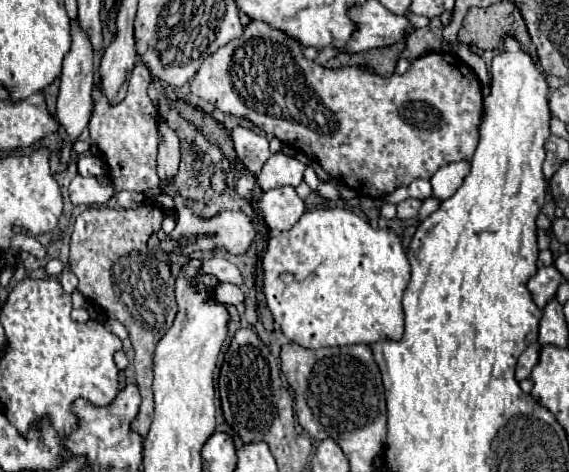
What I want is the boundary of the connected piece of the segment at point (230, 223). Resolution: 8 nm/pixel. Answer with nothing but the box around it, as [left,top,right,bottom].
[159,207,255,255]

